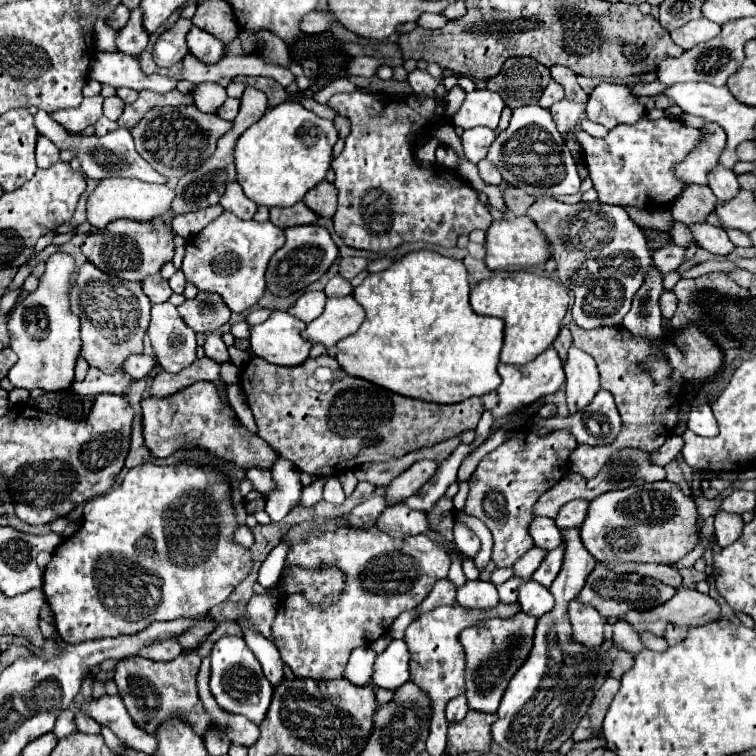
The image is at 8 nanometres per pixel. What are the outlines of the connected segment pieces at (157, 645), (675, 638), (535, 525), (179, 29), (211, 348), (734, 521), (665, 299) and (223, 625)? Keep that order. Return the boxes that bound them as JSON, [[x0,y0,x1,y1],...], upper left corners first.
[[140,640,182,662],[664,624,688,646],[528,518,562,550],[154,18,192,68],[204,332,228,362],[714,512,742,548],[660,290,676,318],[212,620,240,640]]

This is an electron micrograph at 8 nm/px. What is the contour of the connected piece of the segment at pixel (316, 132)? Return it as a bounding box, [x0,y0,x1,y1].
[234,102,338,206]

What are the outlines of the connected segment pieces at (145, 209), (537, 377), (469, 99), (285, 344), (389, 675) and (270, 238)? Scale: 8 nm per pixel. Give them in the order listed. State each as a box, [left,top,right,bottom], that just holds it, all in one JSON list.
[[88,178,176,228],[490,348,564,436],[450,90,504,130],[250,310,312,364],[372,640,410,690],[182,212,284,312]]

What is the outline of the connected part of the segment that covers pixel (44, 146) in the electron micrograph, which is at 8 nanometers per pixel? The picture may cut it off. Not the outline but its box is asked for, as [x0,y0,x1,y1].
[36,136,60,168]

